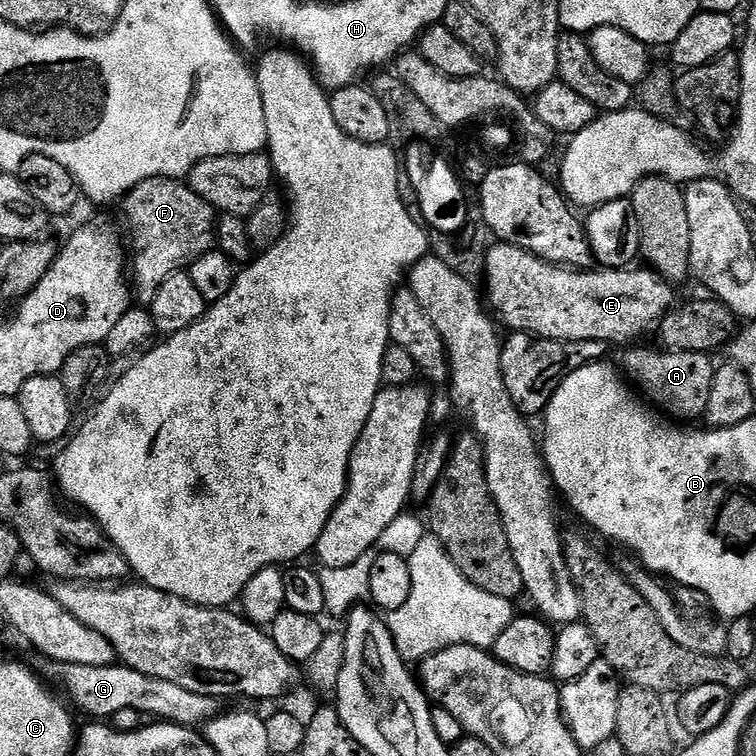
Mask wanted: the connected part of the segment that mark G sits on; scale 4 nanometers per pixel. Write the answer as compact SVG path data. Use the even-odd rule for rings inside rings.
M123 662L107 664L106 666L66 664L63 665L62 672L64 673L61 674L60 680L64 683L65 690L72 695L73 701L71 700L71 703L77 709L80 707L89 712L92 718L113 718L118 710L130 707L164 722L200 726L211 720L218 712L218 707L216 708L217 697L196 694L174 682L166 682L162 678L147 676L128 667Z

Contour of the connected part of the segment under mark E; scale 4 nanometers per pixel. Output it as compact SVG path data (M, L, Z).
M496 242L488 252L488 296L491 307L500 311L499 319L509 324L509 329L517 332L531 332L533 336L544 336L547 340L569 340L584 342L607 340L611 345L627 345L636 342L643 332L657 327L665 314L671 312L677 303L676 292L671 283L659 272L647 267L626 268L597 267L597 272L581 270L576 266L565 266L544 260L526 248L511 242Z

